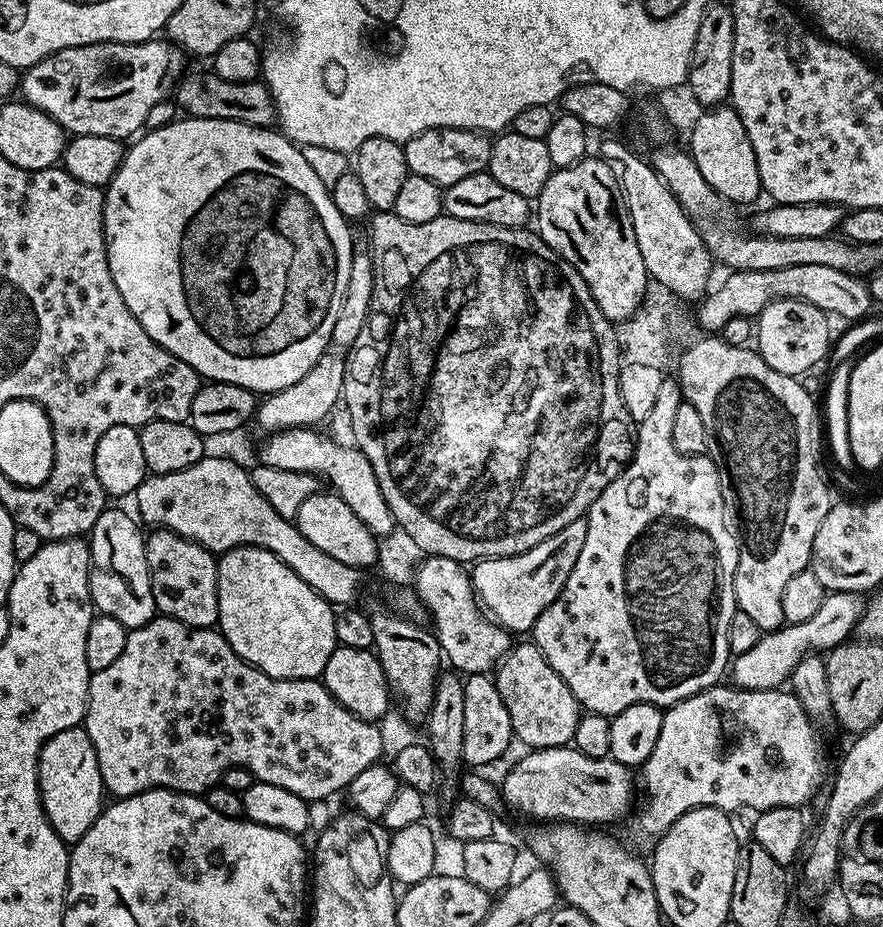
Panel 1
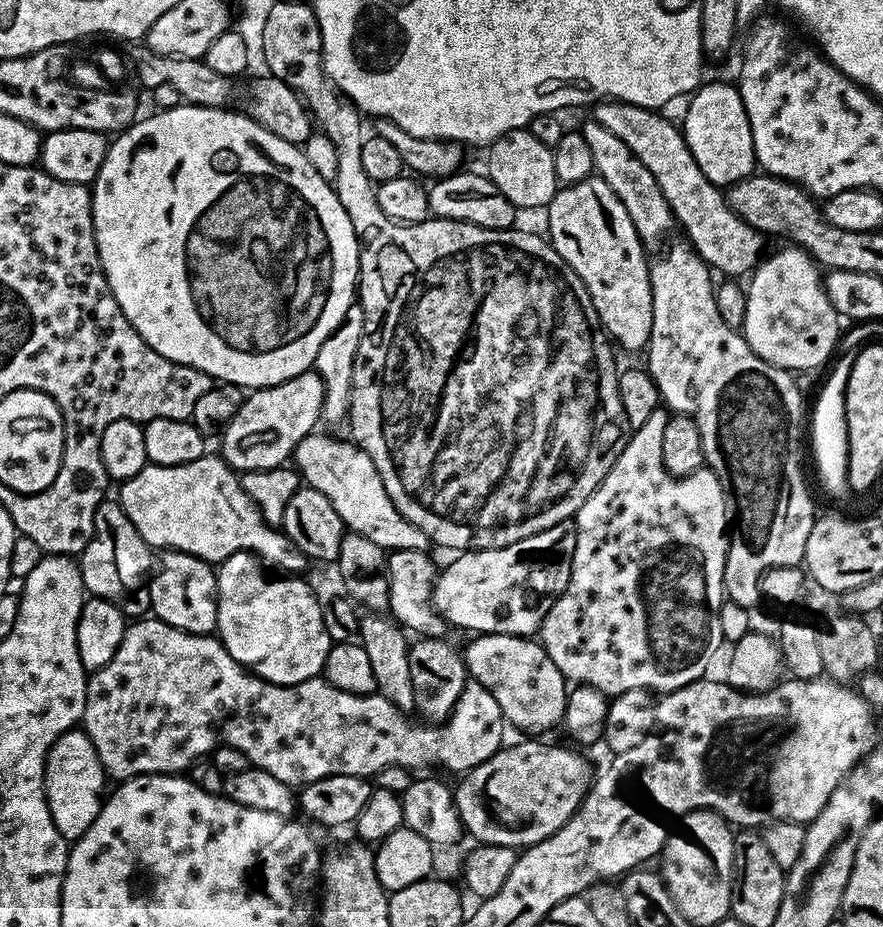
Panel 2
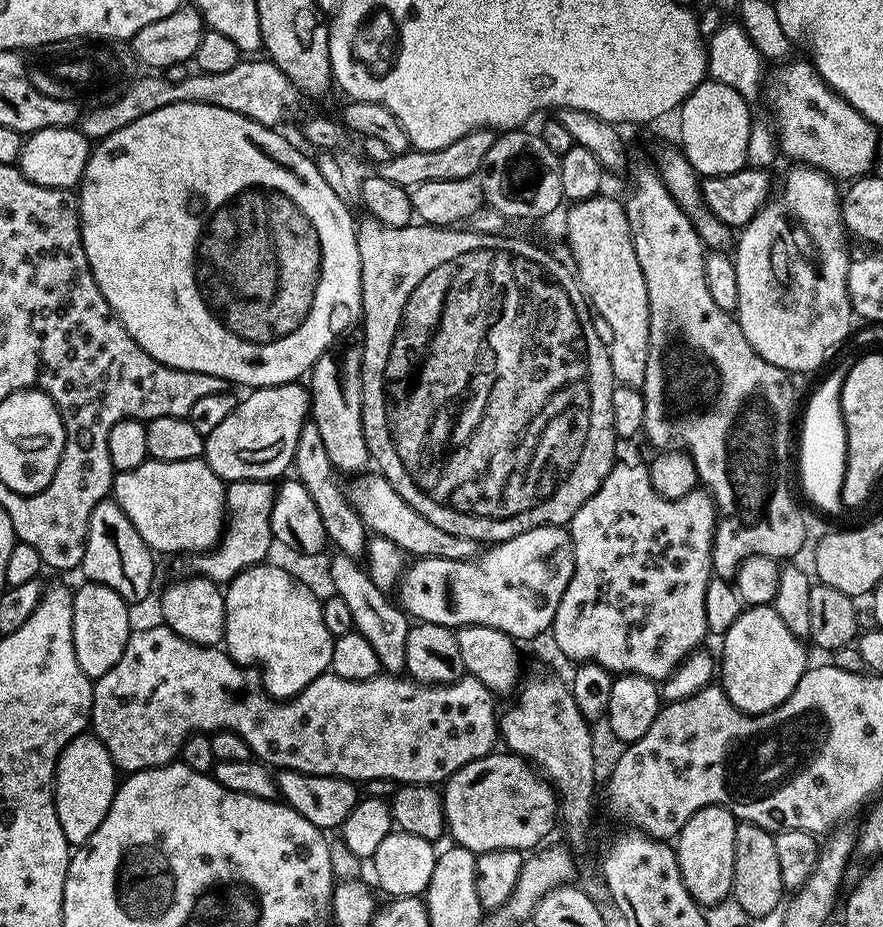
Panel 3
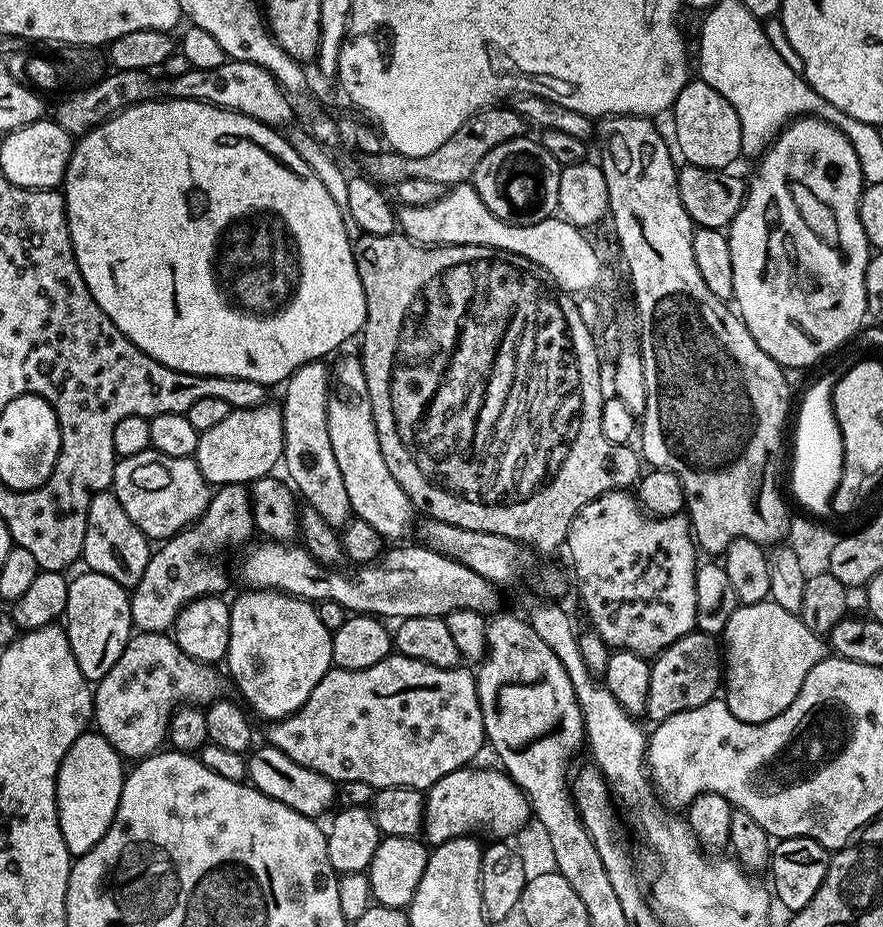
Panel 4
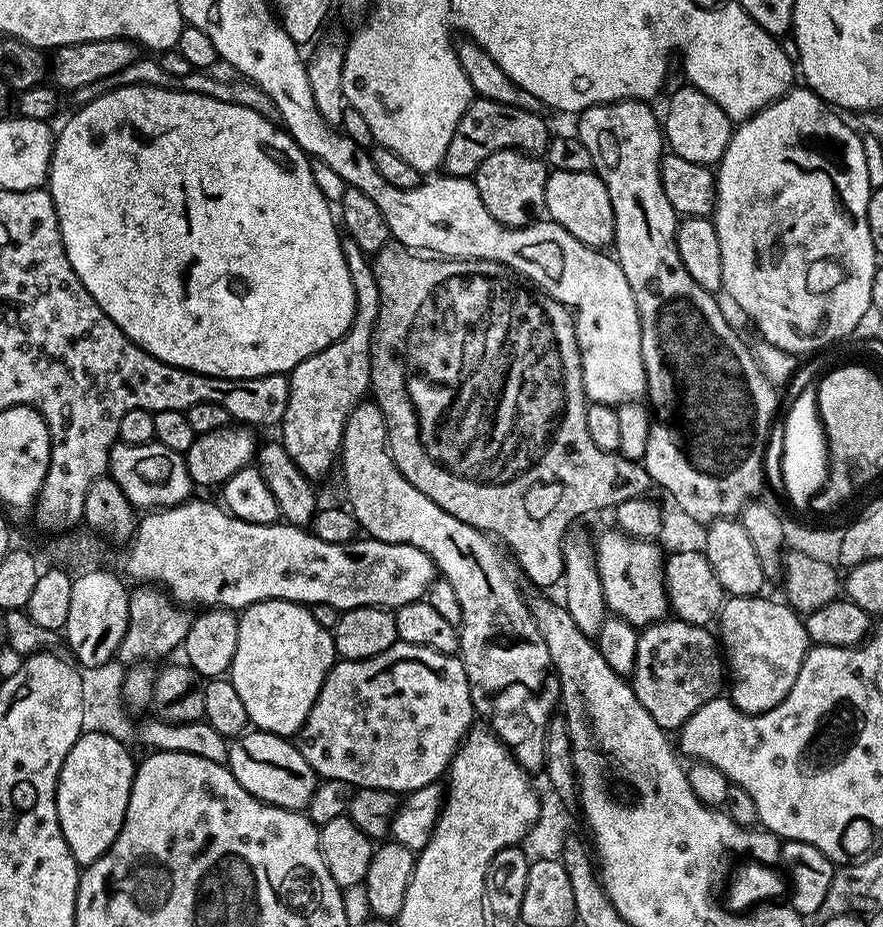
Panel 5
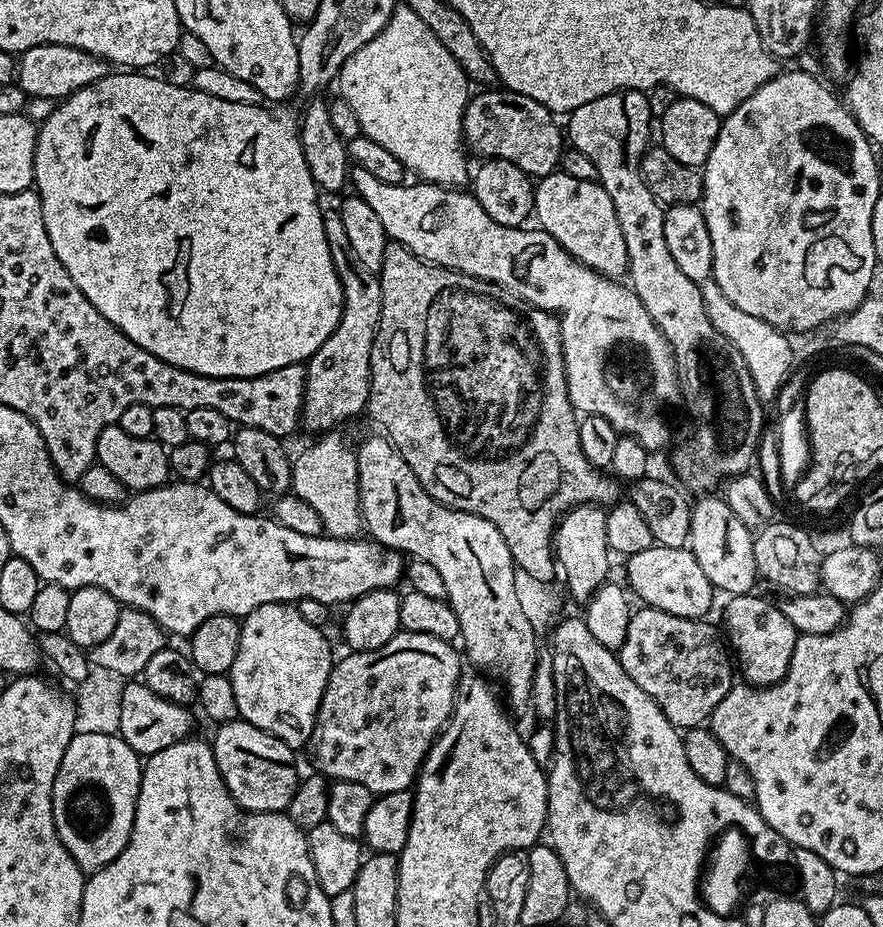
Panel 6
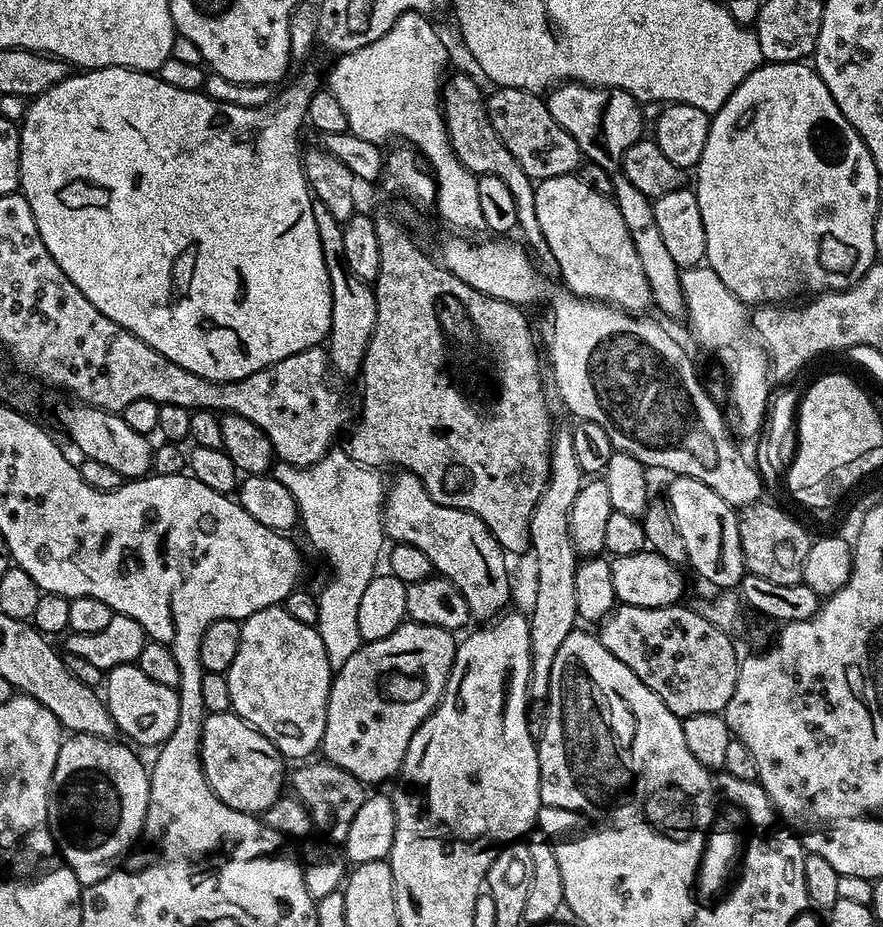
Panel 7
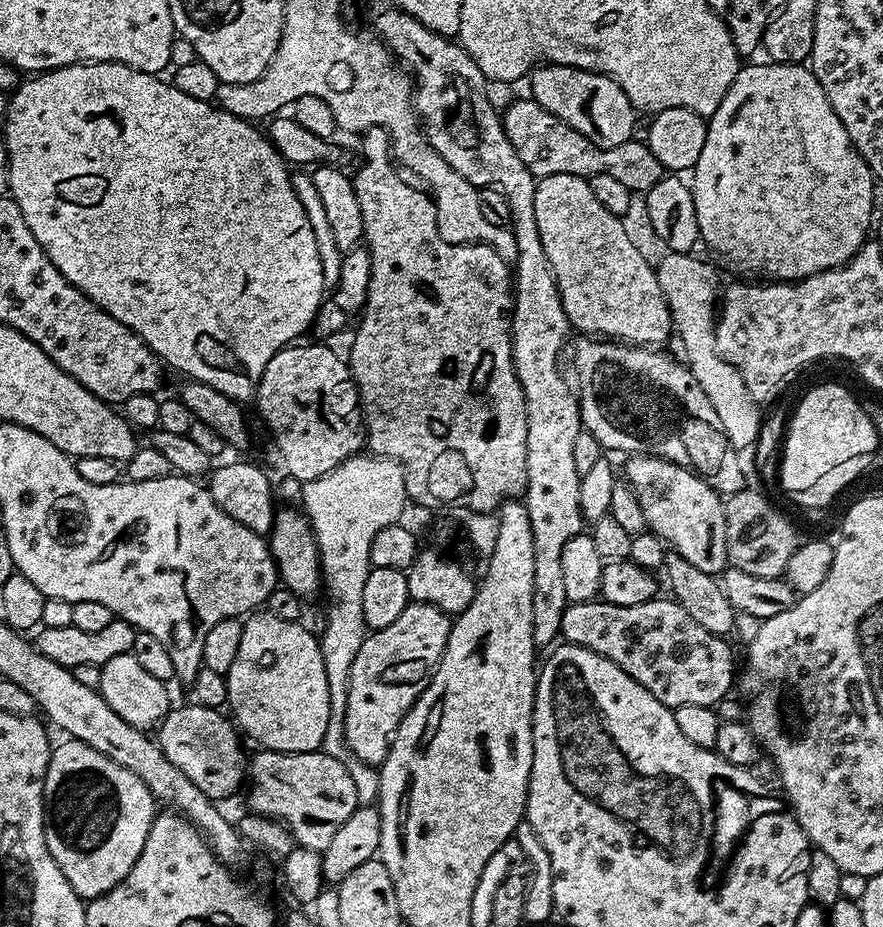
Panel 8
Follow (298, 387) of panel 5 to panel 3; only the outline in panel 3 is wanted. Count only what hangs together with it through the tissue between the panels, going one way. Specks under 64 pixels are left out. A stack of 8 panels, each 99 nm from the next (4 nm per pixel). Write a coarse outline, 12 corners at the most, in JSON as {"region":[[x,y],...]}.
{"region":[[306,422],[295,479],[318,506],[327,543],[365,555],[368,527],[336,479],[318,426]]}

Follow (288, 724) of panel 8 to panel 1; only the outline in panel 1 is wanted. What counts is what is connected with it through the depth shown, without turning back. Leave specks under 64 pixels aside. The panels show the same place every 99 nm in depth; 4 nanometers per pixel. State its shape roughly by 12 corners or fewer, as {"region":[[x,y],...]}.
{"region":[[282,558],[216,566],[219,631],[275,680],[323,677],[336,612]]}

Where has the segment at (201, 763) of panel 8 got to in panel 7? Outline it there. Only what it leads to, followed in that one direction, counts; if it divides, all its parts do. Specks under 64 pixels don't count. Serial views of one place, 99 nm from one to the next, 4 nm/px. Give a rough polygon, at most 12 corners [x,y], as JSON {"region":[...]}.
{"region":[[231,710],[205,715],[202,759],[218,798],[264,814],[286,758]]}

